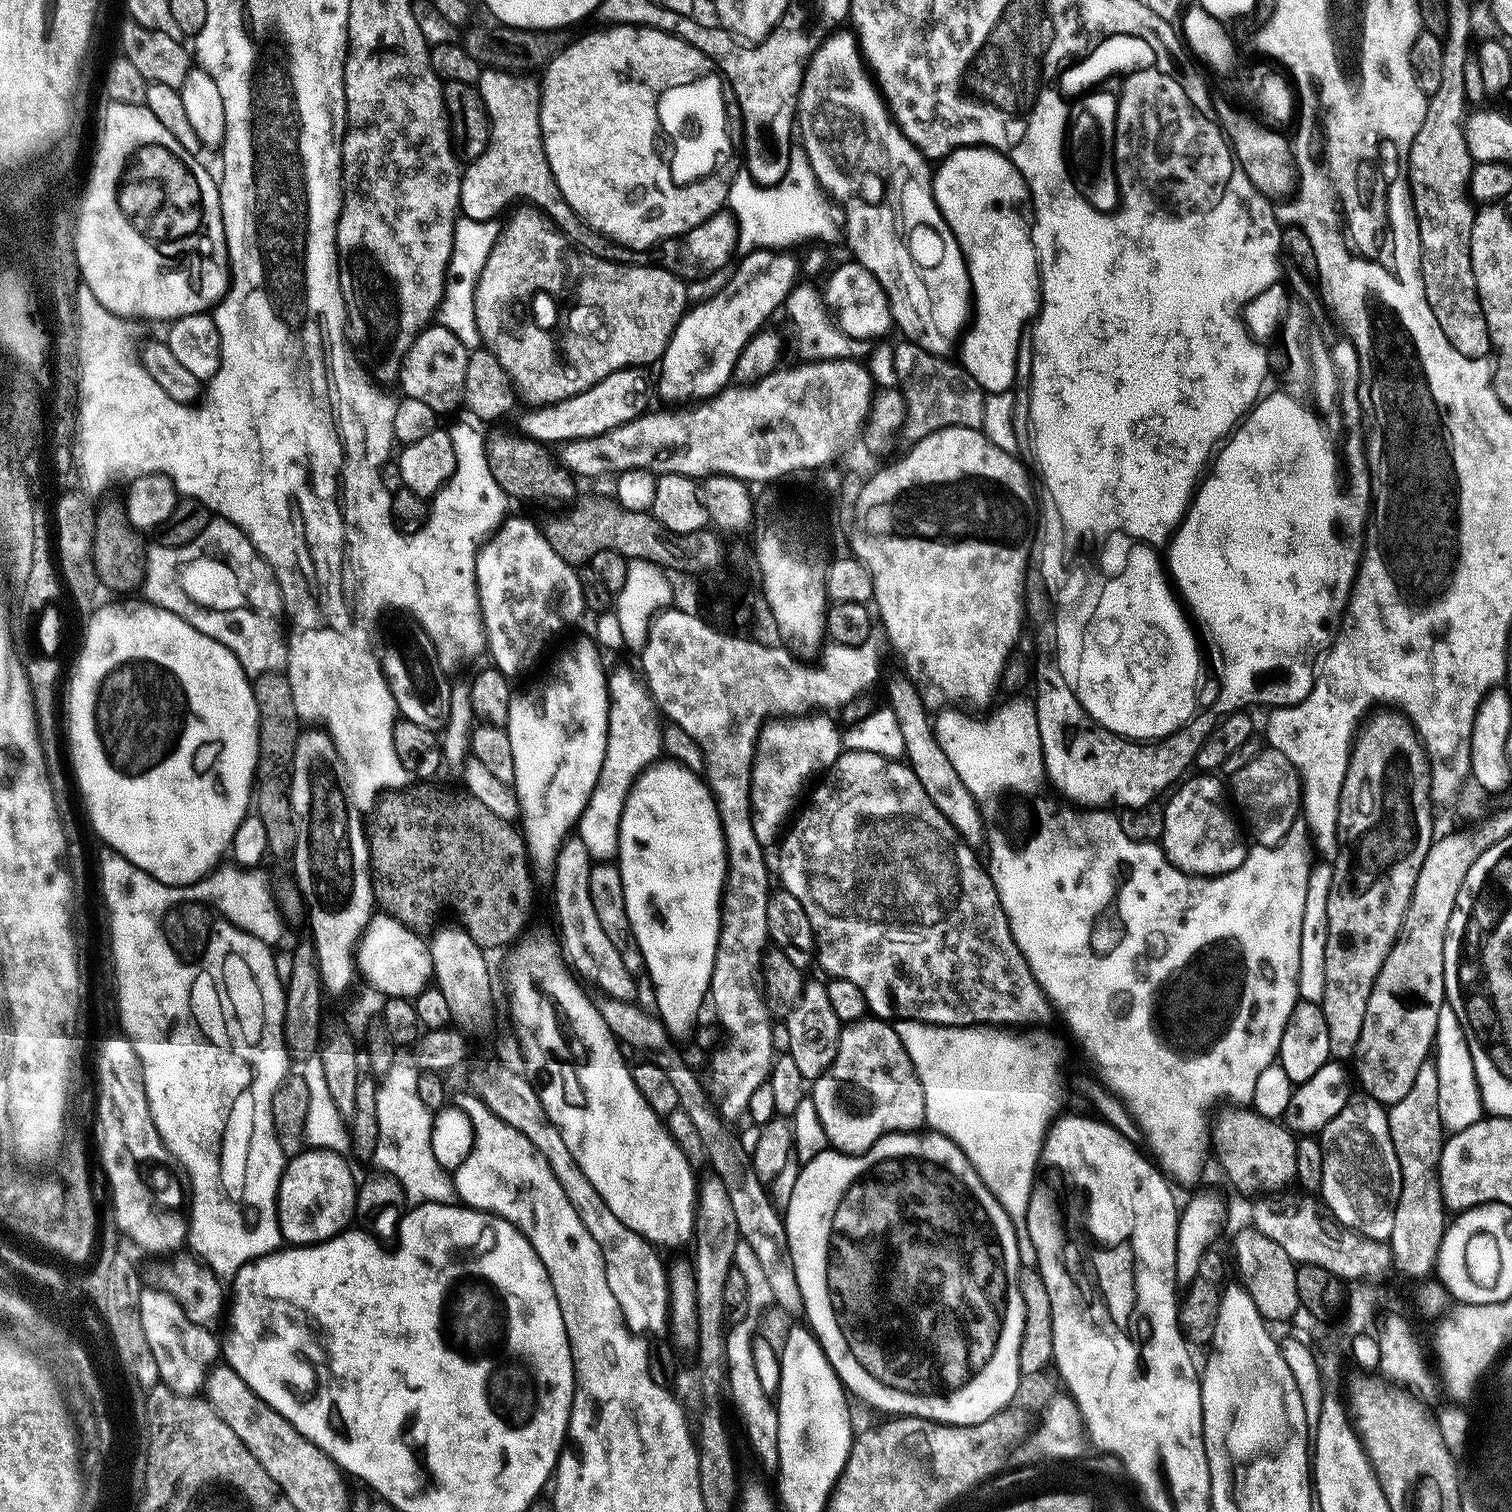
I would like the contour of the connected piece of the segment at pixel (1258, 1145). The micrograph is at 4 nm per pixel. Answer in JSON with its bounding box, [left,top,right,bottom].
[1210,1106,1296,1194]

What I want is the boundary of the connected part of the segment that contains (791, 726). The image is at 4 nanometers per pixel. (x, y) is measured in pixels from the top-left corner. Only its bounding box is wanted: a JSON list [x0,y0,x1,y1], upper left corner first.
[749,714,842,846]

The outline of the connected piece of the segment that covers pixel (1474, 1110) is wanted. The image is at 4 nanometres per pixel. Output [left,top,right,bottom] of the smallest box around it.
[1434,1002,1486,1133]

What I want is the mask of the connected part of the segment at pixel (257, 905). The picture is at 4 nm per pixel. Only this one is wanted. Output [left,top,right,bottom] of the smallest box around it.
[194,866,286,946]

